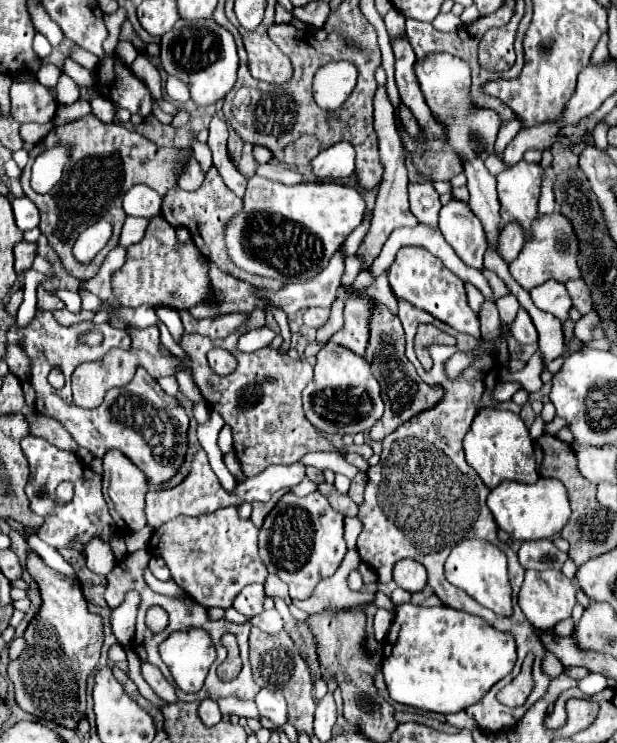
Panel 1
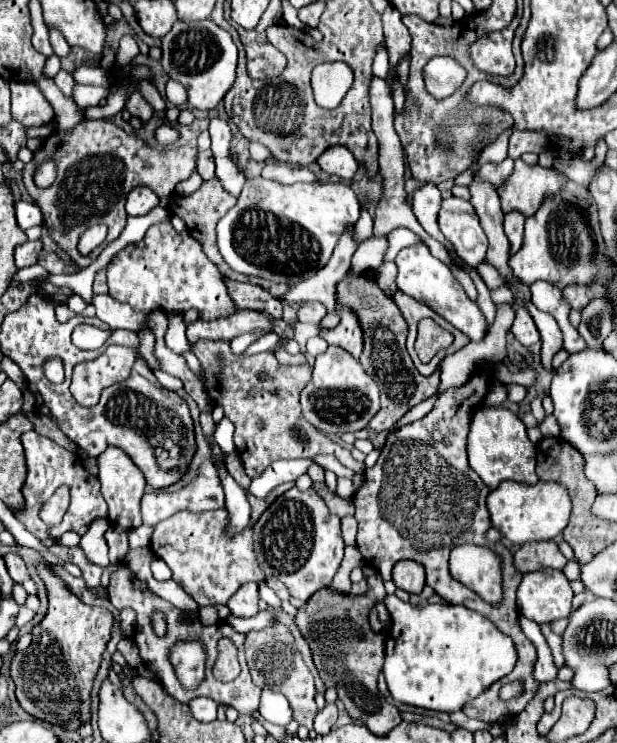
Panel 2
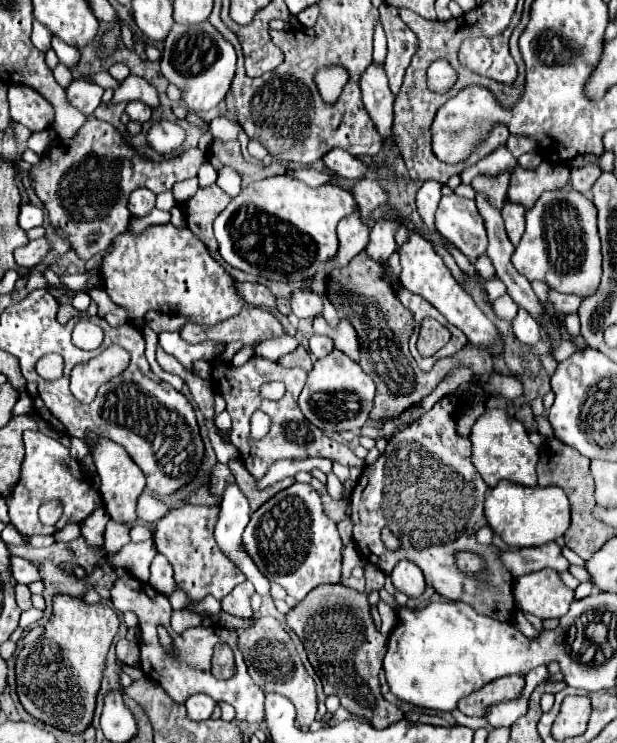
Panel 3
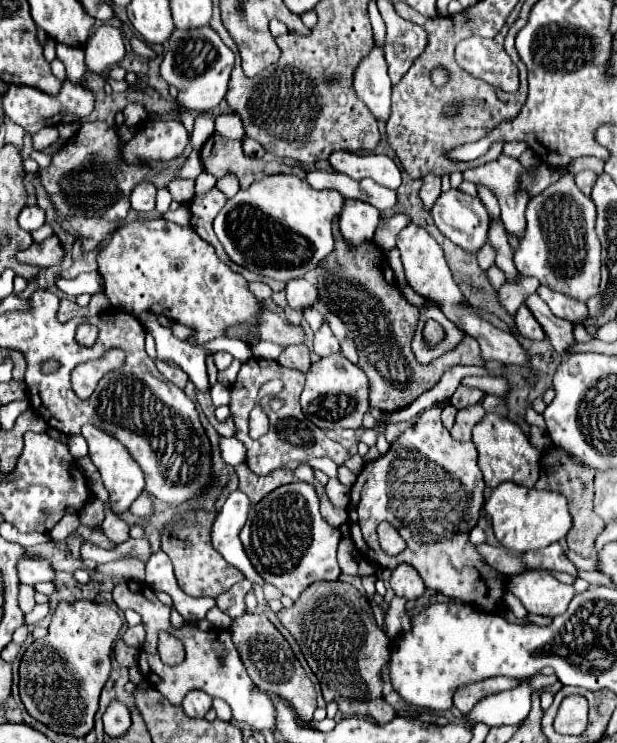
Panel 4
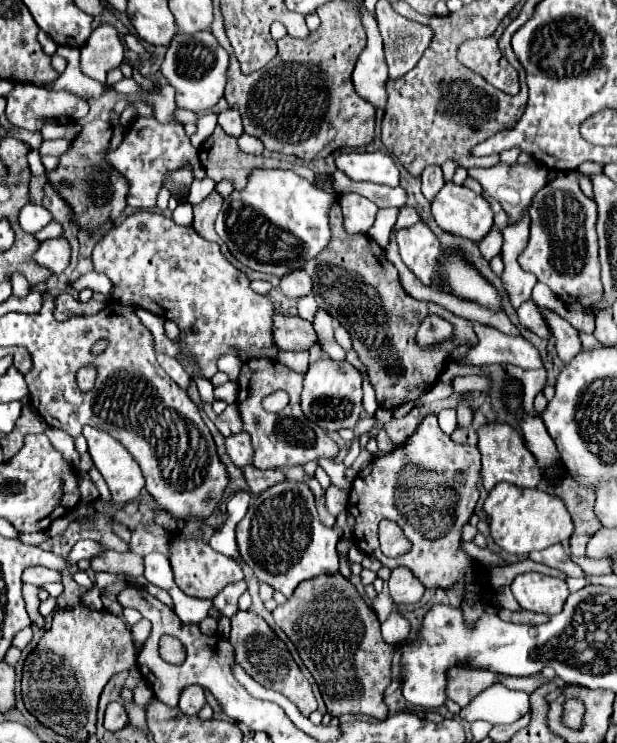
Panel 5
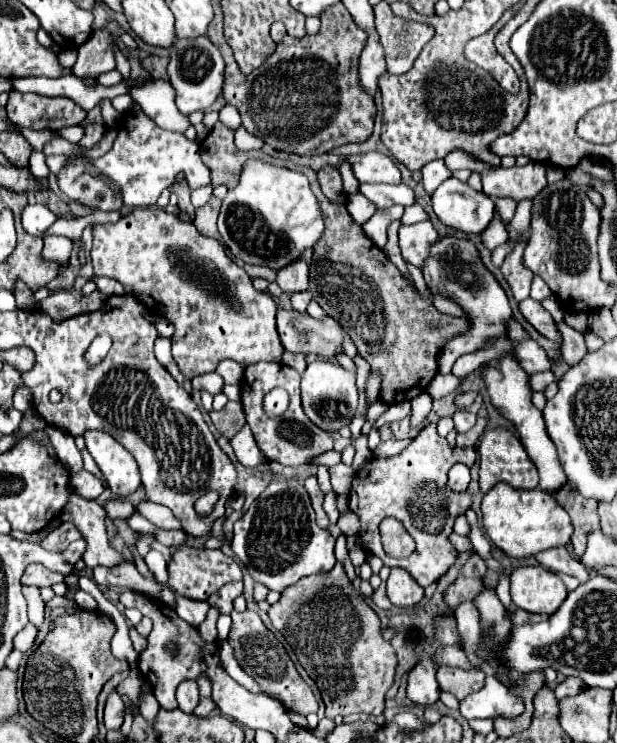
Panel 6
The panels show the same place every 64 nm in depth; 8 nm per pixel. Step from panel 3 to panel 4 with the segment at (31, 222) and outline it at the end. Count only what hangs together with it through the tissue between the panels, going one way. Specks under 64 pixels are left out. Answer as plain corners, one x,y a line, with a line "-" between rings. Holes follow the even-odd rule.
24,206
20,216
18,216
18,224
26,232
38,230
44,222
46,222
46,212
42,208
38,208
38,206

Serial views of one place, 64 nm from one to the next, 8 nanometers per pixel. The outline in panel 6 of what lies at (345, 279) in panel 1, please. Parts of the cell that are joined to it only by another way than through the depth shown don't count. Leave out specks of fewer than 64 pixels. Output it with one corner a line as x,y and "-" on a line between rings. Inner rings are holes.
412,204
410,208
404,210
404,216
400,218
402,224
412,224
412,222
422,222
428,220
428,212
420,204

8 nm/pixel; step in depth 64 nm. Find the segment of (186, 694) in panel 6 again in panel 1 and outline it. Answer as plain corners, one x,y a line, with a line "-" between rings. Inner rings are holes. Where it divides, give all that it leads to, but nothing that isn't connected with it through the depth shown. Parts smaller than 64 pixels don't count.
202,700
200,706
198,706
198,716
206,726
214,726
222,718
220,708
218,708
218,704
214,700

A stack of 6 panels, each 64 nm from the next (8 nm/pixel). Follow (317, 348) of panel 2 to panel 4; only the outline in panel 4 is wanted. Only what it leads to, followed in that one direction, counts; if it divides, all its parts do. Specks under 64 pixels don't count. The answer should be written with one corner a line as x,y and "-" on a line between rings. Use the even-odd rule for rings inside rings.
324,320
324,324
314,334
314,352
318,356
332,356
334,352
340,352
340,342
332,334
332,330
328,326
328,320

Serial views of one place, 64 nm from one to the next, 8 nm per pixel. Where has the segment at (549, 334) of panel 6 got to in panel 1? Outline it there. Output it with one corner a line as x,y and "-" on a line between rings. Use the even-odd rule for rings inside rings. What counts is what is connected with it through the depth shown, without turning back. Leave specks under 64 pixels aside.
524,308
518,310
510,332
520,344
534,344
538,340
538,332
536,332
536,328
534,328
534,324
532,324
532,320

